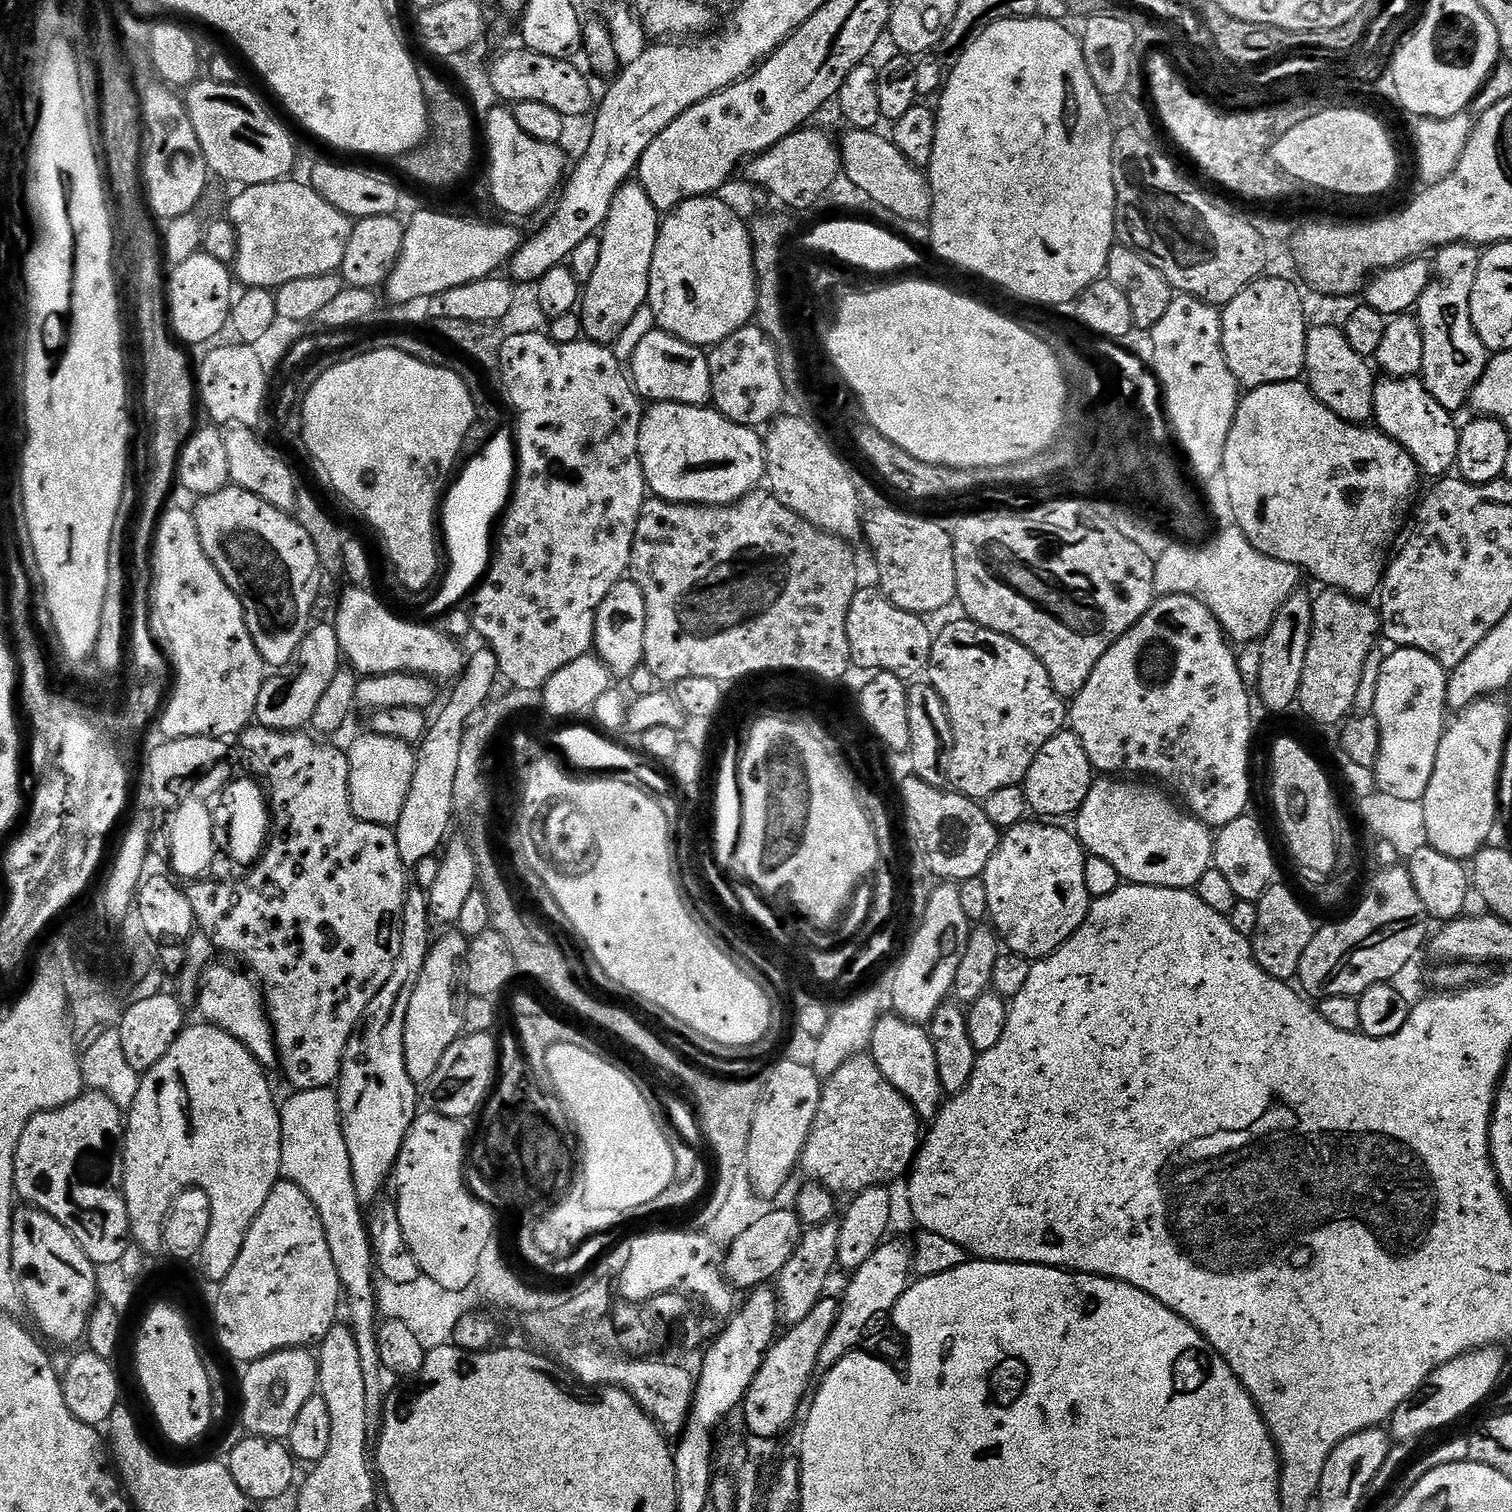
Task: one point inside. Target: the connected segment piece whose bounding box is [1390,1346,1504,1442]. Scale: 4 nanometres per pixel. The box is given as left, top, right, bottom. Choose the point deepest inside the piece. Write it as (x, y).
(1459, 1386)

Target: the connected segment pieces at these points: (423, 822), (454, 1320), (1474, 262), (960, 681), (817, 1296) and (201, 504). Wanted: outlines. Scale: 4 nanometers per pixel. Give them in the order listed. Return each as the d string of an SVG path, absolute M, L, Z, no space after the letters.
M487 646L480 648L472 656L470 654L467 657L464 670L453 685L455 688L452 694L438 716L433 717L424 739L417 747L414 779L410 784L410 792L406 796L402 814L394 825L399 857L406 868L415 868L422 858L435 855L449 835L448 828L455 815L454 784L458 774L463 732L471 718L487 705L486 700L500 676L497 656Z
M421 1274L413 1282L394 1283L381 1279L377 1283L376 1300L379 1313L387 1320L405 1323L425 1351L437 1349L451 1343L455 1337L458 1322L467 1312L473 1311L471 1295L465 1292L452 1292L439 1286L430 1277Z
M1445 244L1431 261L1432 280L1414 309L1414 316L1420 319L1419 375L1434 402L1453 414L1469 403L1472 387L1482 378L1490 359L1470 318L1470 290L1474 290L1474 278L1478 278L1481 255L1481 249L1471 244Z
M959 619L935 633L926 676L941 696L953 730L947 783L963 796L982 802L994 794L994 790L1023 785L1030 766L1034 766L1034 758L1038 758L1038 750L1042 750L1054 734L1065 731L1070 712L1065 697L1054 690L1046 666L1042 666L1039 658L1026 650L1026 646L972 620Z
M835 1219L828 1220L825 1224L811 1225L801 1235L798 1242L798 1250L782 1266L780 1275L774 1281L774 1291L776 1294L776 1305L780 1311L779 1323L784 1326L791 1326L802 1322L818 1302L825 1299L828 1288L828 1279L832 1276L832 1271L837 1271L838 1265L838 1230L839 1223Z
M235 486L218 490L218 494L199 497L195 503L194 515L202 550L206 550L226 586L238 594L244 607L246 626L265 665L272 667L273 664L273 669L283 669L291 664L308 629L313 627L312 611L316 608L316 596L321 595L318 550L314 550L314 542L310 542L310 534L302 530L295 515L278 510L270 506L270 502L262 502L262 498Z

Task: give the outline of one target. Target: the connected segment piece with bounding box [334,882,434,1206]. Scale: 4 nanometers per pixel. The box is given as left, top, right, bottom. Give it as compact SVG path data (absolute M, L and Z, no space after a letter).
M409 883L402 910L402 946L394 962L394 974L386 978L386 986L382 986L382 990L374 994L374 1002L366 1006L364 1017L346 1046L340 1078L334 1085L342 1134L346 1138L346 1150L350 1150L354 1190L358 1190L358 1198L364 1206L381 1199L380 1191L387 1180L389 1183L402 1142L418 1115L418 1086L406 1070L404 1035L410 994L414 994L414 986L418 986L422 966L426 966L426 958L434 943L432 928L429 893L422 886Z

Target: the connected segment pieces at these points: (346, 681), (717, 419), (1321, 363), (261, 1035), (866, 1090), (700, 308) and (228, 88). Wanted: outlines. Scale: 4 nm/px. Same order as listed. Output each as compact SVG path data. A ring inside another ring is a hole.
M341 666L334 674L334 684L328 687L326 694L322 694L322 698L318 702L318 710L314 710L314 718L310 725L311 731L313 733L321 732L321 734L316 734L324 738L332 738L332 735L347 722L348 715L351 714L352 707L355 706L356 700L362 707L368 708L367 710L385 707L386 700L384 700L384 688L380 684L396 683L395 706L428 710L428 707L436 700L437 685L433 683L429 677L418 676L414 672L397 672L396 674L382 674L378 677L378 680L375 676L366 676L358 679L357 673L353 671L351 667ZM355 680L358 681L356 684L357 692L355 686L352 685Z
M657 404L643 409L640 417L640 433L638 434L638 454L644 471L644 482L647 491L653 497L668 500L672 504L733 504L746 494L757 491L761 487L766 476L766 465L764 463L764 442L761 433L754 428L747 428L738 422L730 422L721 412L712 406L701 406L698 404Z
M1334 325L1309 327L1304 363L1306 383L1327 408L1338 414L1338 418L1359 424L1373 419L1372 407L1377 377L1372 376L1373 369L1370 364L1368 369L1368 364L1369 361L1365 357L1354 354L1350 342L1346 342L1343 327Z
M212 962L204 969L198 995L200 1012L204 1015L201 1017L235 1038L265 1069L275 1069L278 1064L276 1033L273 1032L272 1021L268 1018L263 991L247 971L236 968Z
M861 1054L851 1056L845 1064L838 1066L838 1070L833 1076L827 1077L823 1081L820 1090L820 1101L818 1102L818 1114L812 1123L810 1138L806 1138L806 1146L800 1155L799 1171L801 1173L804 1171L808 1175L807 1179L809 1181L822 1185L823 1188L828 1189L833 1194L841 1194L840 1192L855 1194L857 1192L864 1192L868 1188L891 1185L891 1180L898 1179L900 1175L903 1177L911 1169L912 1162L916 1159L916 1153L920 1151L920 1145L922 1143L922 1128L920 1132L920 1127L922 1127L922 1121L916 1115L914 1106L910 1106L910 1102L906 1102L906 1098L902 1094L898 1094L898 1090L894 1090L894 1086L890 1086L890 1082L886 1082L886 1078L882 1078L882 1070L878 1070L878 1066L873 1062L871 1055Z
M715 195L690 198L686 202L682 202L680 207L671 214L663 217L662 223L659 225L660 232L657 235L657 245L654 246L653 262L650 265L649 292L646 303L646 307L654 314L656 328L659 331L669 332L671 336L677 336L678 339L686 341L687 344L695 344L701 350L722 342L730 334L734 334L734 330L749 327L756 315L756 275L754 274L752 239L749 225L740 221L739 214L726 201L716 199L720 198Z
M202 78L189 87L184 94L184 101L187 106L187 112L190 114L191 125L194 126L194 132L198 136L199 145L202 146L203 154L206 155L206 162L209 171L216 177L220 176L228 182L236 183L236 186L248 187L250 185L269 184L271 181L280 180L289 177L295 162L296 148L292 142L289 132L278 122L277 118L264 106L257 94L243 84L218 83L209 78Z

